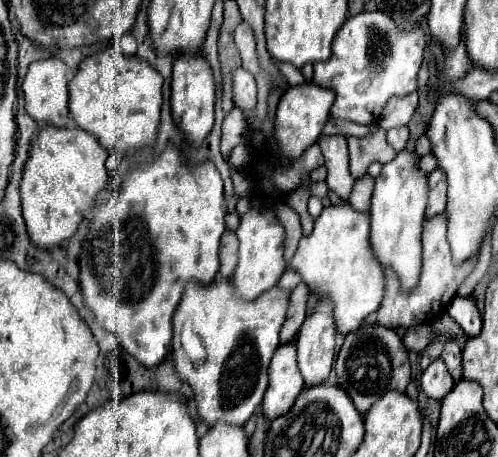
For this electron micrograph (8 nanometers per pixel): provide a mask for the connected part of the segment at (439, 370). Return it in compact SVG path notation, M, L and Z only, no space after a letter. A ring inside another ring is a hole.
M440 358L434 360L424 370L424 374L420 378L420 388L424 390L424 394L428 398L434 398L434 400L442 400L454 388L454 380L448 374L448 370Z

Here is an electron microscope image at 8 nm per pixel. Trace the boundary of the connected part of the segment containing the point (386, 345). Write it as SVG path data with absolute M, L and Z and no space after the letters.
M366 324L346 334L346 340L334 362L334 372L338 376L338 386L352 398L356 410L364 414L386 392L386 388L398 392L406 390L410 380L410 362L408 352L404 352L404 344L394 330L378 324Z

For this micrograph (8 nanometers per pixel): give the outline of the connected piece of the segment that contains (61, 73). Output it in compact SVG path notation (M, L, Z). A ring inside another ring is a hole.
M48 58L40 62L32 62L28 68L26 80L22 84L24 96L26 96L26 112L40 124L52 124L52 126L66 126L70 122L70 110L68 110L68 66L58 58Z

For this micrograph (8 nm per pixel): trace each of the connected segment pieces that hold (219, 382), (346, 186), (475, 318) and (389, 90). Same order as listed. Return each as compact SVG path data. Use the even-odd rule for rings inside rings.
M214 280L208 286L188 282L172 320L172 356L180 378L192 386L198 414L208 426L216 422L244 426L256 406L262 404L268 386L268 362L280 346L280 328L286 318L288 298L288 290L274 286L260 298L248 302L236 296L230 280ZM184 328L192 328L206 348L206 360L200 366L184 350Z
M324 136L318 142L322 156L324 156L324 166L328 170L326 184L332 192L336 192L342 200L350 198L354 178L348 170L348 148L346 148L346 138L342 136Z
M456 296L450 306L448 306L448 316L468 334L468 336L476 336L482 328L482 316L476 308L476 300L474 296L466 296L466 298L460 298Z
M364 10L358 16L350 16L338 30L332 44L332 56L326 62L316 64L312 82L336 92L336 102L332 106L334 120L371 125L382 116L382 110L392 96L408 96L416 90L416 74L422 64L424 48L426 36L418 24L410 30L400 30L382 10Z

